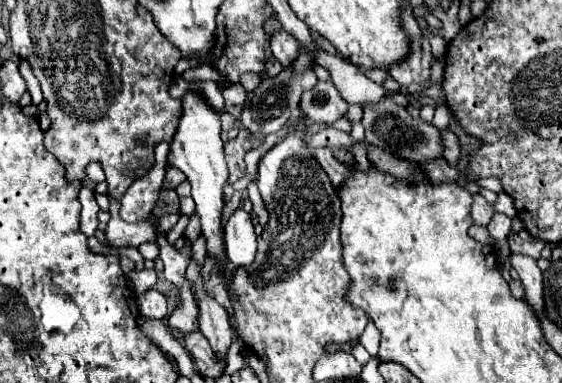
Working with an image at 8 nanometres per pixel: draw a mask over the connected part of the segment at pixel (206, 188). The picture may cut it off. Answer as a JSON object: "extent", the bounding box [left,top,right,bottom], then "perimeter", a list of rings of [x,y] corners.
{"extent":[167,93,231,283],"perimeter":[[[187,93],[183,97],[183,115],[179,121],[179,129],[175,133],[175,139],[171,143],[171,151],[167,155],[167,165],[181,169],[191,187],[193,187],[193,199],[195,199],[195,213],[201,219],[201,231],[207,241],[207,255],[215,261],[219,267],[219,275],[225,279],[225,283],[231,283],[231,271],[227,271],[227,255],[223,249],[223,207],[225,207],[225,197],[223,197],[223,187],[227,183],[229,171],[225,165],[223,157],[223,141],[219,137],[221,133],[221,121],[219,113],[215,113],[199,95]]]}

